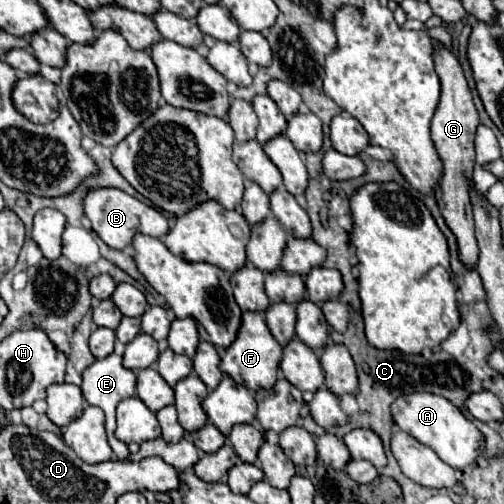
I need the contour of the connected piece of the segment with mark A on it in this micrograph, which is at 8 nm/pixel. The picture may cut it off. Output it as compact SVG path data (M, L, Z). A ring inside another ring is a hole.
M429 392L399 396L391 412L393 412L395 424L403 432L411 434L415 440L429 446L443 462L447 462L457 470L465 470L467 466L477 464L477 458L485 450L485 436L477 430L477 426L471 420L463 416L463 412L455 404L445 400L443 396L435 396Z

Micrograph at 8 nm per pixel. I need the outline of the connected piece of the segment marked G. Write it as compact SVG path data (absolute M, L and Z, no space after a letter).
M431 40L433 42L433 62L435 62L435 72L441 80L441 100L439 106L435 110L433 122L431 122L431 138L435 144L435 150L443 162L443 174L441 174L441 214L445 218L445 222L449 224L449 228L453 230L453 234L457 236L459 242L459 256L465 262L467 268L473 268L477 262L477 240L475 240L475 222L473 222L473 208L471 208L471 200L469 200L469 178L473 172L473 164L475 164L475 148L473 148L473 140L475 140L475 132L479 126L479 116L475 110L475 104L471 100L471 92L469 86L465 82L463 70L459 60L455 58L455 54L451 50L445 48L443 42L439 40Z

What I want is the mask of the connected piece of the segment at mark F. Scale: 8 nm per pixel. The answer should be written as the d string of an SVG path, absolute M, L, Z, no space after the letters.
M243 312L243 324L239 330L237 340L221 352L221 372L229 374L237 384L245 386L251 392L261 388L271 390L279 378L279 362L283 358L281 344L271 336L265 316L261 312Z

